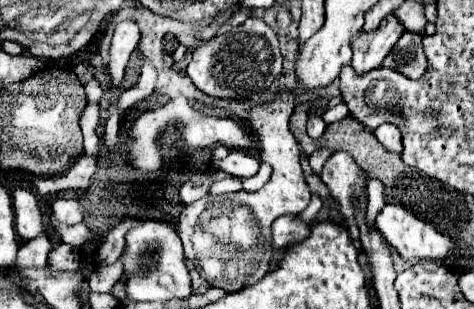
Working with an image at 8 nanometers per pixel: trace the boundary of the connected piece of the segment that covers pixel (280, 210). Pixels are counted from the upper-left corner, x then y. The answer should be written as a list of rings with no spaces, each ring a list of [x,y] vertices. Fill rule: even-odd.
[[[279,89],[269,103],[253,105],[251,109],[245,111],[245,117],[239,119],[241,125],[245,129],[249,129],[253,133],[253,137],[257,137],[255,157],[261,163],[269,163],[271,169],[273,169],[271,179],[259,191],[255,191],[255,193],[247,193],[247,191],[233,193],[233,205],[245,205],[249,215],[257,217],[257,225],[261,225],[261,229],[269,229],[269,225],[281,215],[301,213],[309,205],[309,199],[311,199],[311,191],[307,187],[307,181],[305,181],[305,175],[303,175],[303,169],[301,169],[301,161],[299,161],[301,149],[299,149],[293,133],[289,131],[289,119],[293,115],[295,101],[297,101],[295,91]]]

